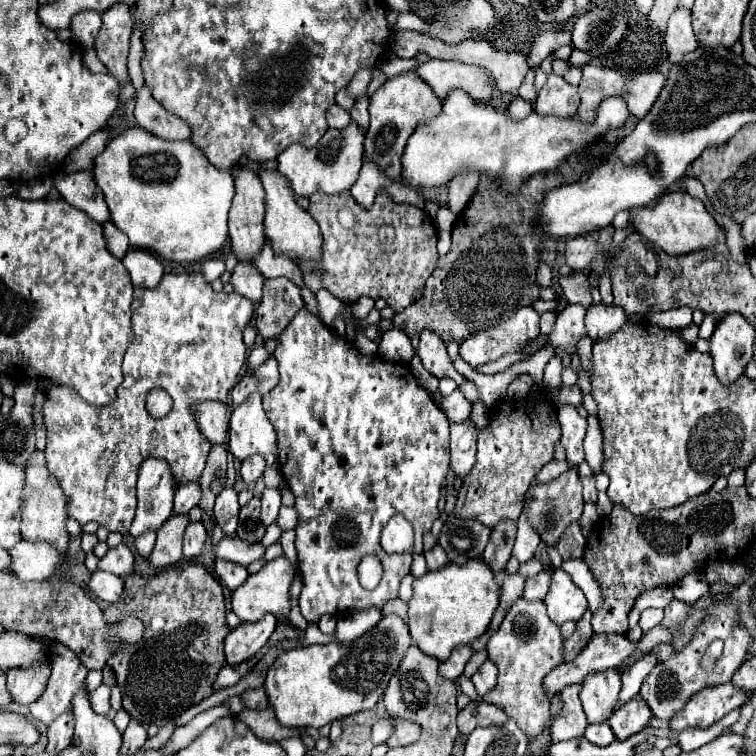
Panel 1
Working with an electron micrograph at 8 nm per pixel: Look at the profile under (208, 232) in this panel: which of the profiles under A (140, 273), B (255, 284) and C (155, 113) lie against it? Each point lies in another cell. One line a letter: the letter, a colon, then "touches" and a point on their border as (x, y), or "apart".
A: touches (149, 251)
B: apart
C: touches (160, 137)

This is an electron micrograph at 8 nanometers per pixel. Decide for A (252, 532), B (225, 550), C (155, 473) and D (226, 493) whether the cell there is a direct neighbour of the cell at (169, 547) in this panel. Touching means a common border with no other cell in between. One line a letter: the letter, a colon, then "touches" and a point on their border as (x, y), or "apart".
A: apart
B: apart
C: touches (164, 521)
D: apart

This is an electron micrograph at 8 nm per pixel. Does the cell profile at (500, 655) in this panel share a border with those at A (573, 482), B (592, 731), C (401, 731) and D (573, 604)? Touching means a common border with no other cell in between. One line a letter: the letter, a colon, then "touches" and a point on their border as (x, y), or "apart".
A: apart
B: apart
C: apart
D: touches (548, 615)

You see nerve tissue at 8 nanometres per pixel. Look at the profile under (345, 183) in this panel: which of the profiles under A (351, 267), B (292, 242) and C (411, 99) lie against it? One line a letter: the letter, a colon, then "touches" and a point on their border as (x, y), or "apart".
A: touches (328, 193)
B: touches (288, 183)
C: touches (363, 144)

